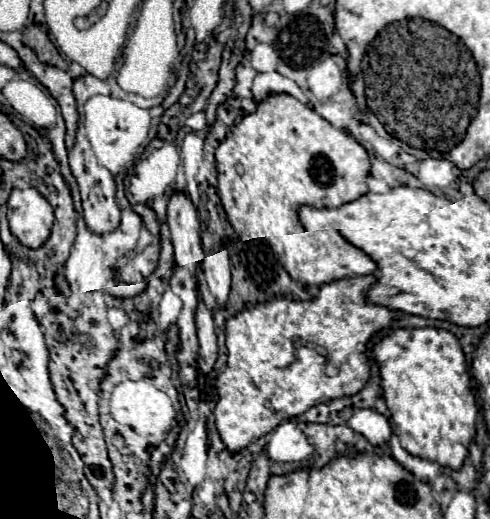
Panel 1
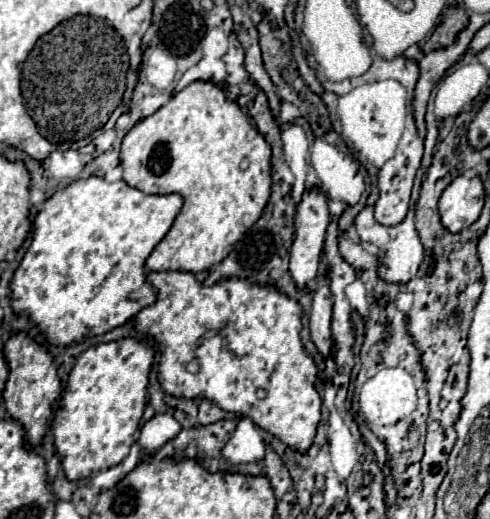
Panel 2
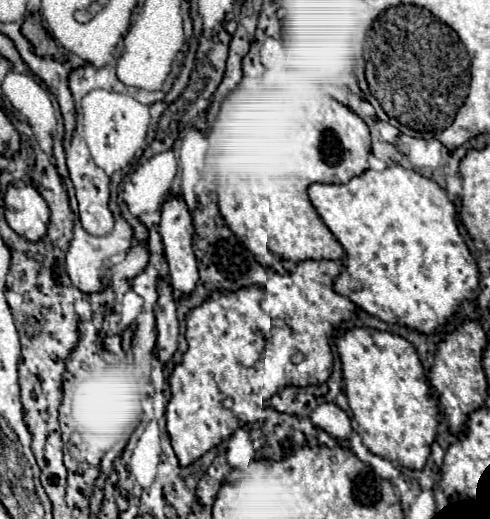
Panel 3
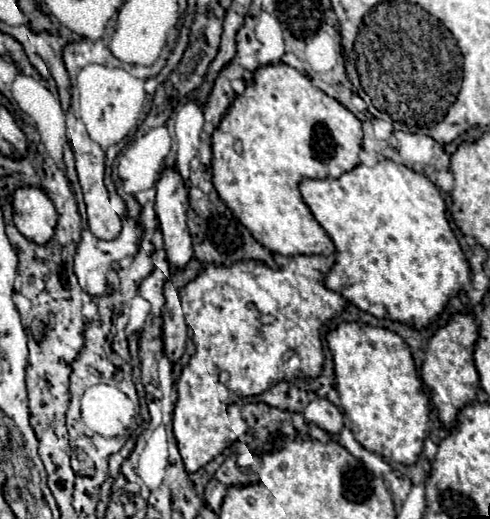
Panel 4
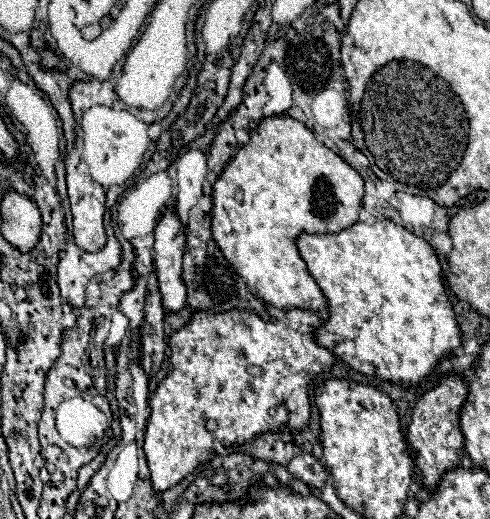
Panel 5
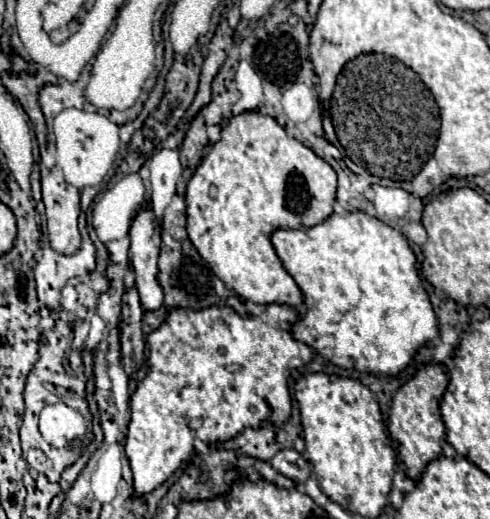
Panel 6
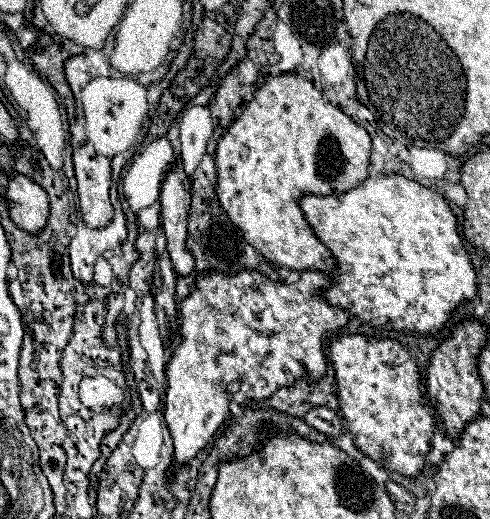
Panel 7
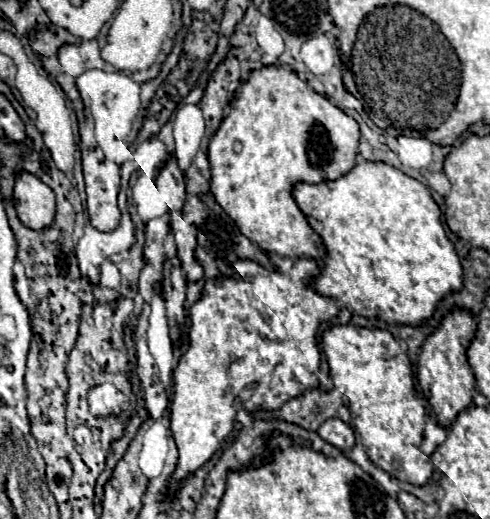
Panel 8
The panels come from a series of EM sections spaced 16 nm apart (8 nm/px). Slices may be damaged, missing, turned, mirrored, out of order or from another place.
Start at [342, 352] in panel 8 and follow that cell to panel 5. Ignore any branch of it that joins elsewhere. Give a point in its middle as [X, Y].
[362, 434]

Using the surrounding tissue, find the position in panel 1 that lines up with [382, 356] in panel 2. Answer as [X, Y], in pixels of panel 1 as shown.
[146, 371]

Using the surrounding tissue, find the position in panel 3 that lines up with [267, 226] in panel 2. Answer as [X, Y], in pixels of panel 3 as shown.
[220, 236]

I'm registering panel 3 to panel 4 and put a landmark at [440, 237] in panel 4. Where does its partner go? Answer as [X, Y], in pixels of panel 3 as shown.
[448, 241]

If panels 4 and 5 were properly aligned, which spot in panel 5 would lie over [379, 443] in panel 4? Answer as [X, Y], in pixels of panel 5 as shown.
[360, 502]

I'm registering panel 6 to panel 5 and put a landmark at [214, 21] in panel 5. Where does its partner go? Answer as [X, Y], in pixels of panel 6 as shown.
[182, 21]

